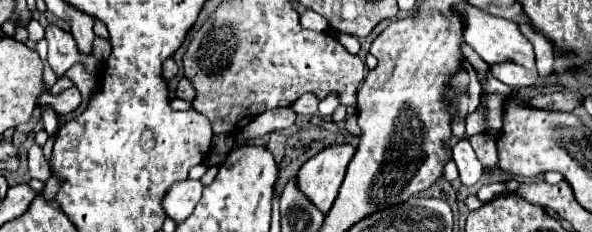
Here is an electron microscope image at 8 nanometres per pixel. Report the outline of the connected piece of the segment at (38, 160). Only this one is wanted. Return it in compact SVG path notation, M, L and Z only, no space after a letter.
M33 145L29 149L29 171L31 171L31 178L39 181L47 181L51 177L51 167L45 161L43 149L39 145Z

